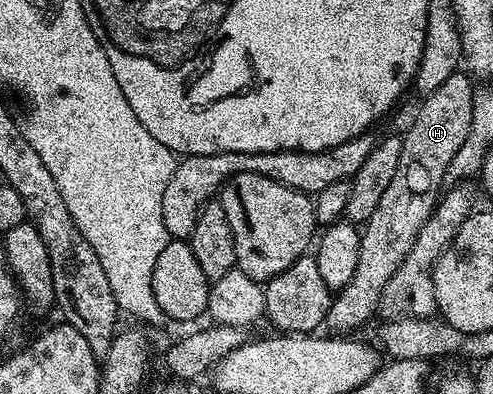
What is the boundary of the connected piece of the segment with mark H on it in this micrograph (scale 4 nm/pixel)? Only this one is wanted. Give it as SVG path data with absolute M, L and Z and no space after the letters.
M456 72L445 80L445 84L441 84L441 88L437 88L437 92L422 99L419 115L412 120L407 134L402 135L403 147L396 175L362 227L353 280L349 280L349 284L345 284L331 299L325 323L326 329L331 329L328 331L351 332L347 330L365 325L374 316L375 310L377 314L383 300L383 289L389 280L393 280L397 268L401 268L405 256L409 256L415 237L439 205L445 190L443 182L448 181L449 164L453 156L457 156L457 148L465 144L473 124L477 86L470 80L466 73Z

